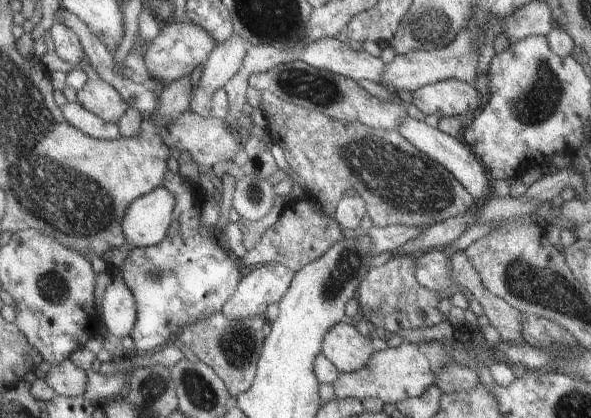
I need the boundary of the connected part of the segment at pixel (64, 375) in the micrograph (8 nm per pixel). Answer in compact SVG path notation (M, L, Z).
M71 360L52 366L46 378L62 396L84 396L88 390L89 372Z

